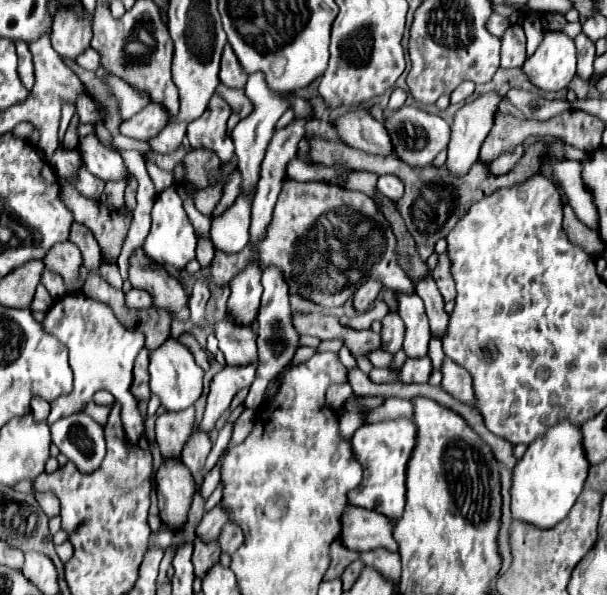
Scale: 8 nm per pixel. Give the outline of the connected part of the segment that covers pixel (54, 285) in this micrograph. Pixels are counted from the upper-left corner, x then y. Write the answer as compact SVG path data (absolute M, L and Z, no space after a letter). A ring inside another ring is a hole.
M46 268L43 271L41 283L47 288L52 298L61 298L66 292L61 276L49 272Z

